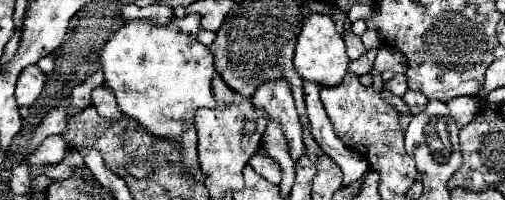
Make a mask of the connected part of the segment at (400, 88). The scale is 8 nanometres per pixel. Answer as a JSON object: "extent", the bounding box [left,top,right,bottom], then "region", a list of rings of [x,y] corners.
{"extent":[382,73,408,97],"region":[[[396,73],[390,81],[384,83],[382,89],[384,89],[384,91],[390,91],[390,93],[394,93],[394,95],[398,95],[398,97],[402,97],[402,95],[406,93],[406,89],[408,89],[408,85],[406,85],[406,75]]]}

